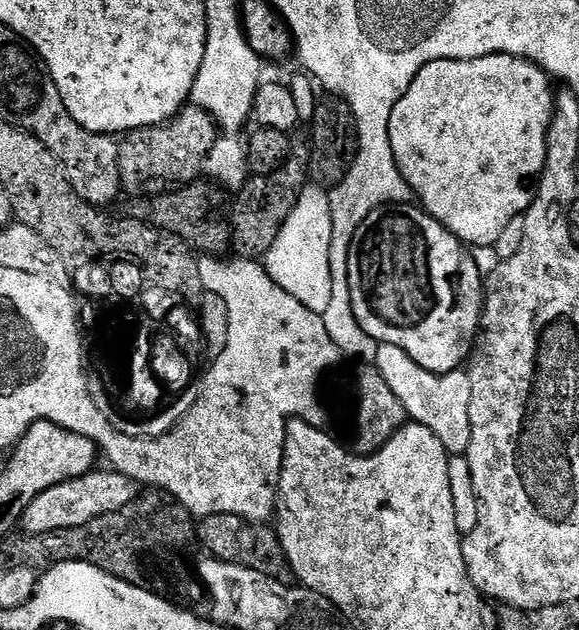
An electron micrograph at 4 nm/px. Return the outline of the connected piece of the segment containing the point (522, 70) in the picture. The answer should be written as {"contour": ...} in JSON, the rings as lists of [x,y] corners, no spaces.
{"contour":[[[496,53],[487,55],[479,59],[470,61],[436,61],[427,63],[419,75],[407,87],[403,99],[395,103],[395,111],[391,111],[391,123],[389,124],[389,138],[391,139],[391,151],[395,155],[395,163],[403,175],[403,179],[413,188],[413,196],[419,202],[420,208],[430,213],[434,219],[450,233],[454,233],[466,246],[487,245],[493,247],[503,234],[507,225],[521,214],[525,214],[529,209],[529,204],[533,202],[535,192],[535,182],[541,175],[541,168],[545,166],[545,140],[549,124],[553,118],[553,98],[555,89],[552,89],[551,78],[544,69],[522,57],[512,57]]]}

